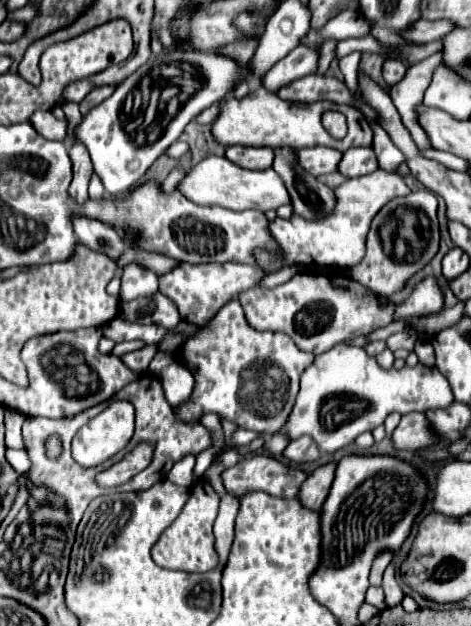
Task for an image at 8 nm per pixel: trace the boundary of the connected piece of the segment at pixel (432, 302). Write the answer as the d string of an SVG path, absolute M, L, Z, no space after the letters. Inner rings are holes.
M425 277L419 281L411 295L395 305L395 317L393 321L407 321L411 317L425 317L431 313L439 313L445 309L443 293L437 285L435 277Z

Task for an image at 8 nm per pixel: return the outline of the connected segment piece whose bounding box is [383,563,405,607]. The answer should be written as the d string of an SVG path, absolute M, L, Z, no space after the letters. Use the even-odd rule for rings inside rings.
M389 563L389 567L385 569L385 575L383 575L383 591L385 591L385 603L391 607L391 605L399 605L401 599L405 597L403 595L403 589L397 585L397 579L395 579L395 563Z

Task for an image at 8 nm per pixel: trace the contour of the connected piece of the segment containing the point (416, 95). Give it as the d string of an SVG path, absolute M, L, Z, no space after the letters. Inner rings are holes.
M433 53L431 57L411 65L407 69L407 75L403 77L403 81L399 81L391 89L393 105L397 107L403 125L407 127L407 131L411 133L411 137L419 149L429 149L431 145L427 141L425 131L417 123L415 105L419 105L423 101L423 93L431 81L431 75L433 75L435 67L439 65L439 61L441 61L441 53Z

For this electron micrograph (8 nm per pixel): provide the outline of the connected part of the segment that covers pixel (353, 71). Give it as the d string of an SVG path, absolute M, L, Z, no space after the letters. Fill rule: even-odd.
M353 52L339 60L339 68L344 75L344 81L352 93L358 90L357 72L361 58L361 52Z

